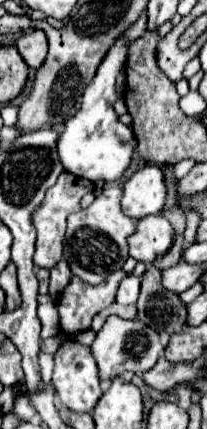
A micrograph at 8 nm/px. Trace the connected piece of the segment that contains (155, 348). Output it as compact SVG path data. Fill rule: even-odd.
M110 316L92 344L92 356L98 364L100 378L110 378L110 380L126 370L136 374L150 370L160 354L162 354L160 338L150 326L142 324L140 320L124 320L120 316Z

